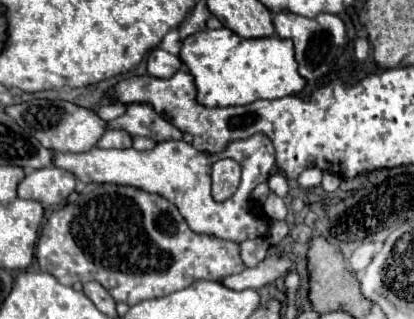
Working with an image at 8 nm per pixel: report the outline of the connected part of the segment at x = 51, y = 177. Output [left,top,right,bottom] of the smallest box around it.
[17,166,77,206]

